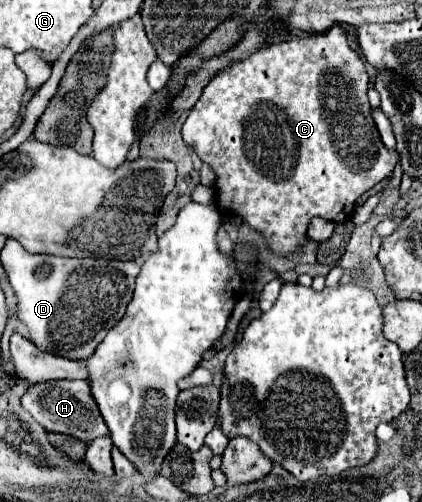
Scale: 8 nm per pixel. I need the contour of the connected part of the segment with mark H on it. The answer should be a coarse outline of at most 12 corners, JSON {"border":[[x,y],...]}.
{"border":[[42,381],[22,407],[46,431],[108,435],[86,381]]}

